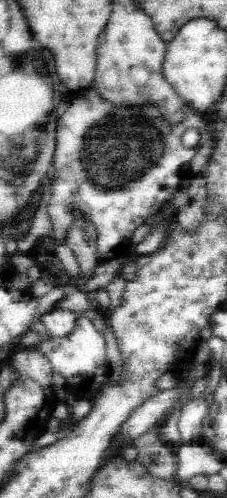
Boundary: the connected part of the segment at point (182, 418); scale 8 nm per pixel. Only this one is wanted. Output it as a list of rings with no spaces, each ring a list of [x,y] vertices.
[[[204,397],[192,399],[182,407],[177,421],[181,444],[197,444],[202,440],[203,420],[208,413],[209,409]]]

